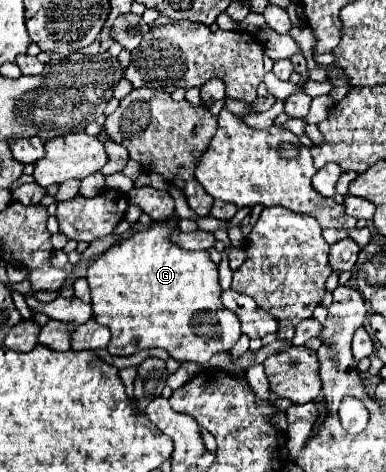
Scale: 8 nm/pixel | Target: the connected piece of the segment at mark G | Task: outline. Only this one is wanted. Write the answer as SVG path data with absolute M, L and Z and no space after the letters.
M176 218L134 232L88 268L92 290L92 316L112 332L108 352L132 356L148 348L164 348L178 362L196 362L202 370L218 352L228 352L240 338L234 312L222 308L218 292L218 268L206 250L186 252L170 244L168 234L176 230Z

